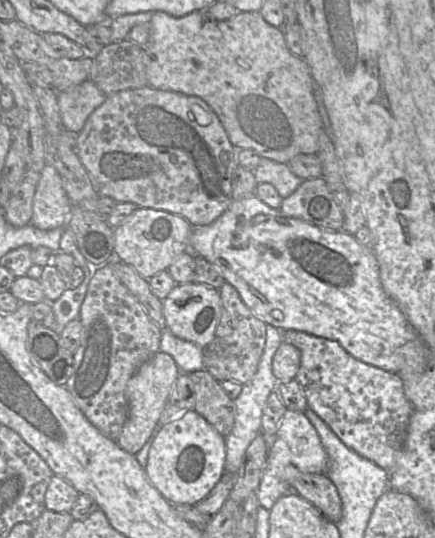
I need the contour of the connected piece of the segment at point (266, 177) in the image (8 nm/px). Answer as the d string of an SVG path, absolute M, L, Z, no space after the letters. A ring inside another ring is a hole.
M261 157L258 166L252 172L257 184L271 184L281 197L289 197L303 182L294 175L288 165Z

